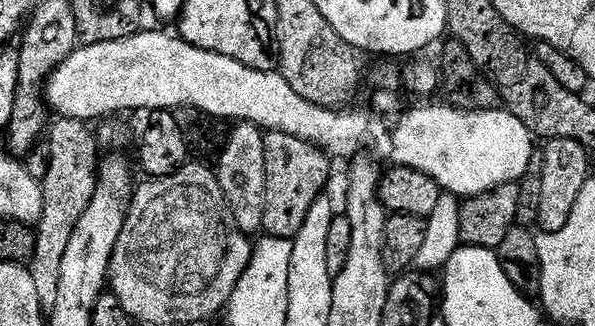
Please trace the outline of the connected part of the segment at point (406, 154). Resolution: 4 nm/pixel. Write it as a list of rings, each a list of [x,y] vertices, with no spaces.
[[[449,103],[441,104],[414,109],[399,119],[398,126],[390,133],[390,157],[395,166],[403,165],[409,169],[424,171],[429,177],[436,179],[443,191],[452,193],[459,199],[475,197],[501,185],[521,182],[531,172],[530,160],[534,157],[536,137],[516,115],[502,107],[469,113],[456,109]]]

